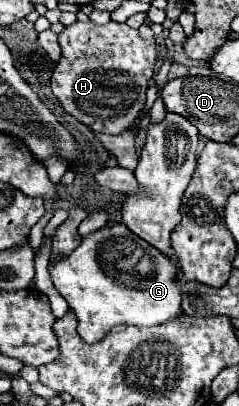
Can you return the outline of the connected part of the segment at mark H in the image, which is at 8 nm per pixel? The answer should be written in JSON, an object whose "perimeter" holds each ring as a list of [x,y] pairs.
{"perimeter":[[[77,21],[59,35],[59,43],[63,55],[53,69],[51,89],[63,109],[95,133],[119,135],[131,127],[145,105],[145,91],[157,59],[157,43],[151,27],[141,25],[139,29],[131,29],[127,23],[117,21],[105,25]]]}

